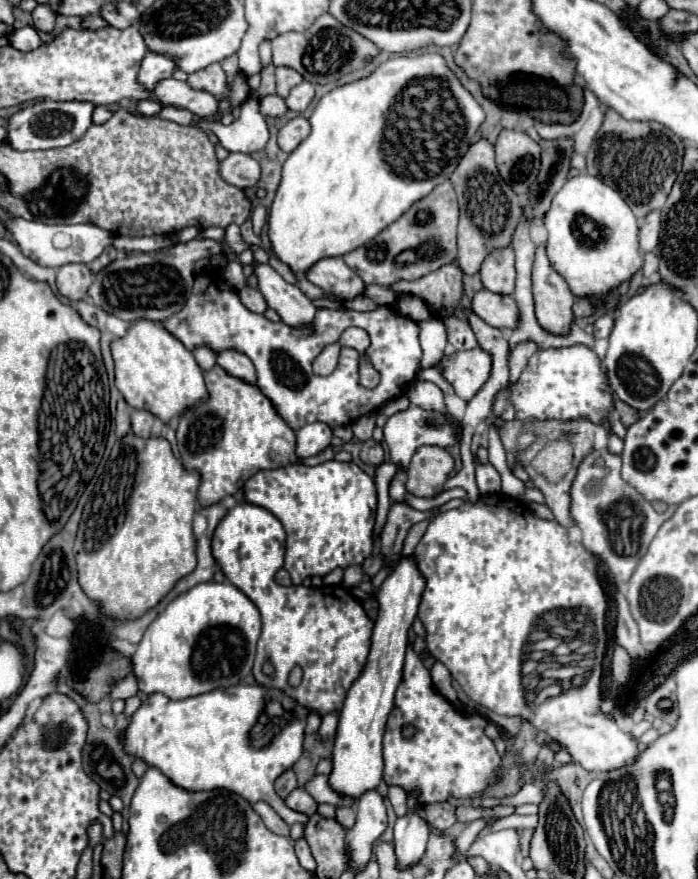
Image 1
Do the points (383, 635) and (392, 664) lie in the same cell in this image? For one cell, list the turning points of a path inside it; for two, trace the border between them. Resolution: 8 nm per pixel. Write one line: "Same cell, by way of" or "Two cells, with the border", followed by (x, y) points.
Same cell, by way of (386, 649), (396, 660)

